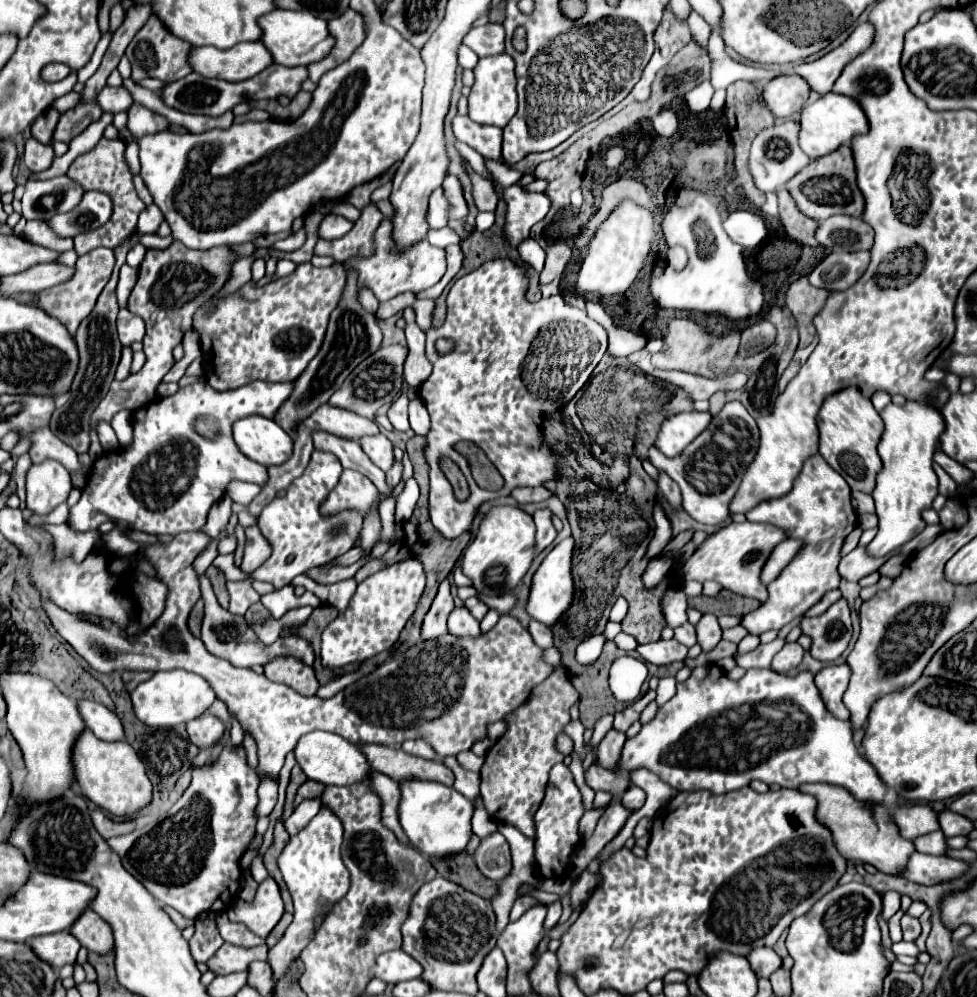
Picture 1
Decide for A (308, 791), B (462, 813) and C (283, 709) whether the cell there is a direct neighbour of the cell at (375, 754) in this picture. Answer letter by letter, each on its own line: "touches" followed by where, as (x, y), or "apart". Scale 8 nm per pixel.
A: apart
B: touches (427, 780)
C: touches (377, 743)

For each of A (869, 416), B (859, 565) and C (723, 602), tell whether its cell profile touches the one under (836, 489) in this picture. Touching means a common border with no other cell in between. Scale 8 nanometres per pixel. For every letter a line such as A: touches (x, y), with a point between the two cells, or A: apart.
A: touches (835, 470)
B: touches (837, 568)
C: touches (752, 610)

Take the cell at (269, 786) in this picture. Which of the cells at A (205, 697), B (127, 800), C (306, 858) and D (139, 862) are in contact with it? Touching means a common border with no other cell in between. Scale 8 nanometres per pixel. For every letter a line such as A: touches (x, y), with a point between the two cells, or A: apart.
A: apart
B: apart
C: apart
D: touches (257, 799)

